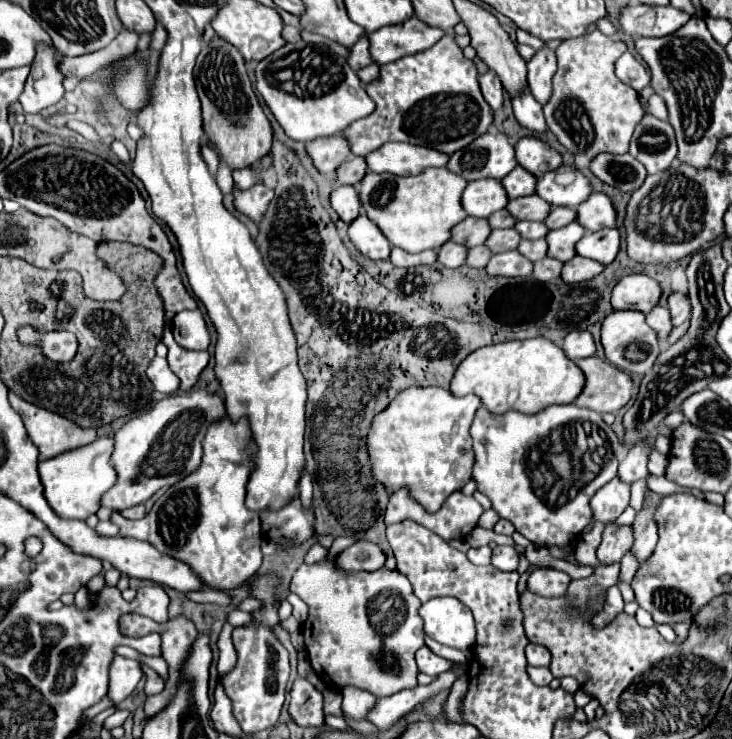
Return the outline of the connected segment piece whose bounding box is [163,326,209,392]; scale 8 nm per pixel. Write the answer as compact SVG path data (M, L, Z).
M169 326L165 328L163 342L169 348L169 354L167 354L169 366L181 380L181 392L189 392L195 386L201 370L207 366L209 352L207 350L203 350L203 352L189 352L185 348L179 348L179 344L175 344L175 340L173 340L173 334L171 334Z

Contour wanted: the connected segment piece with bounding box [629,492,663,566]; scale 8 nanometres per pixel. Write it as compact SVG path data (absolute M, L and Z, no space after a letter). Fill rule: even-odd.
M647 492L645 500L649 502L647 510L641 510L633 522L633 546L631 546L631 554L637 558L639 566L651 556L655 544L657 544L657 524L653 520L653 514L659 506L663 496L655 494L655 492Z

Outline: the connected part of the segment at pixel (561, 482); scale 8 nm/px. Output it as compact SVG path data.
M551 404L551 408L543 408L543 412L537 412L535 416L527 416L515 410L505 414L491 414L481 406L473 420L471 436L475 450L473 478L477 480L479 492L491 500L499 518L509 520L515 530L533 544L563 548L565 560L579 564L569 544L575 544L583 530L593 524L593 512L589 506L591 496L617 476L619 440L611 426L603 422L601 414L575 404Z

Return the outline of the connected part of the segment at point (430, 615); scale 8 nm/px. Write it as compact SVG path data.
M433 598L419 610L425 620L425 634L439 644L471 650L475 646L475 622L471 610L457 598Z

